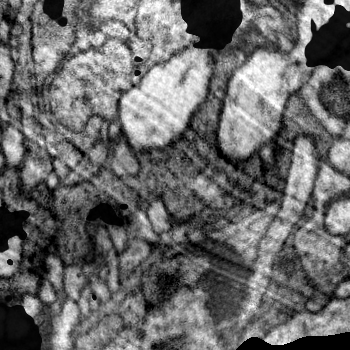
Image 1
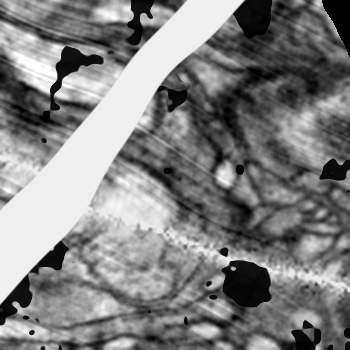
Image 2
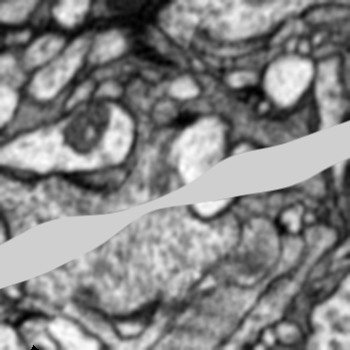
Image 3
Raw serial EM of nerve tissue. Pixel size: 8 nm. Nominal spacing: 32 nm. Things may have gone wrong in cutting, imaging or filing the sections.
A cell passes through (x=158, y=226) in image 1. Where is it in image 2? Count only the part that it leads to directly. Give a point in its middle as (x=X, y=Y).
(x=226, y=175)

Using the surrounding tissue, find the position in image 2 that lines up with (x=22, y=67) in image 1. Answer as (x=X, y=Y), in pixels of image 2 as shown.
(x=120, y=327)

